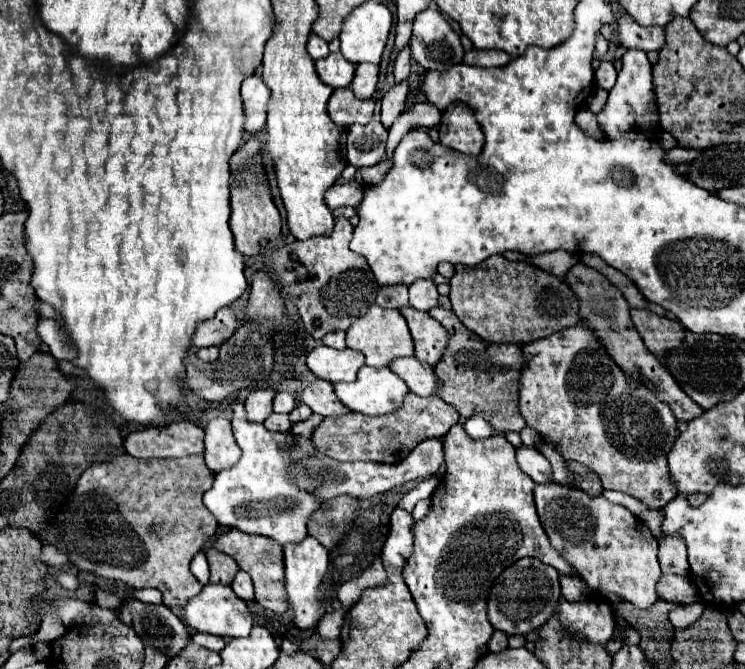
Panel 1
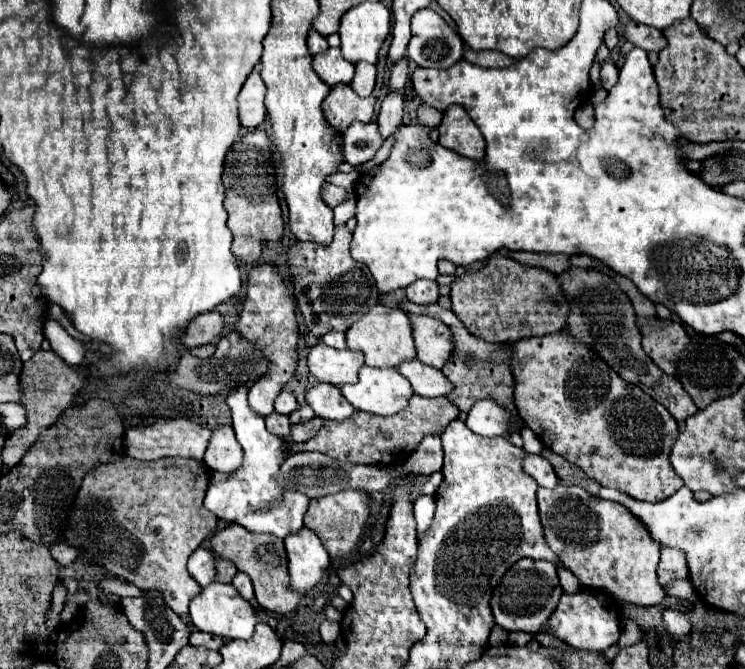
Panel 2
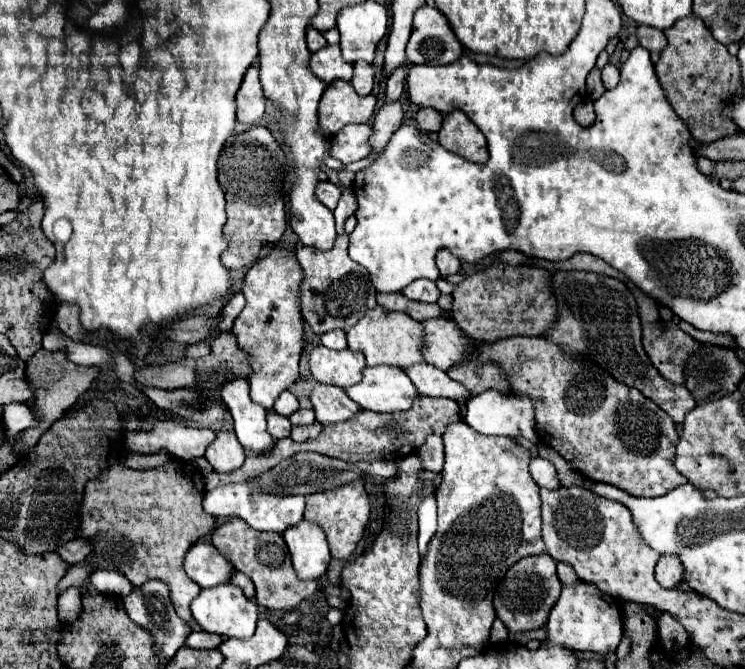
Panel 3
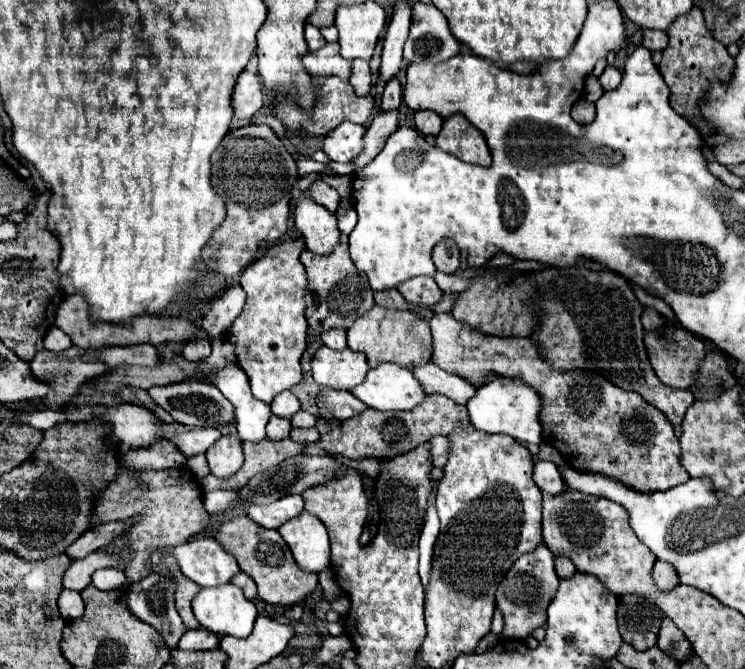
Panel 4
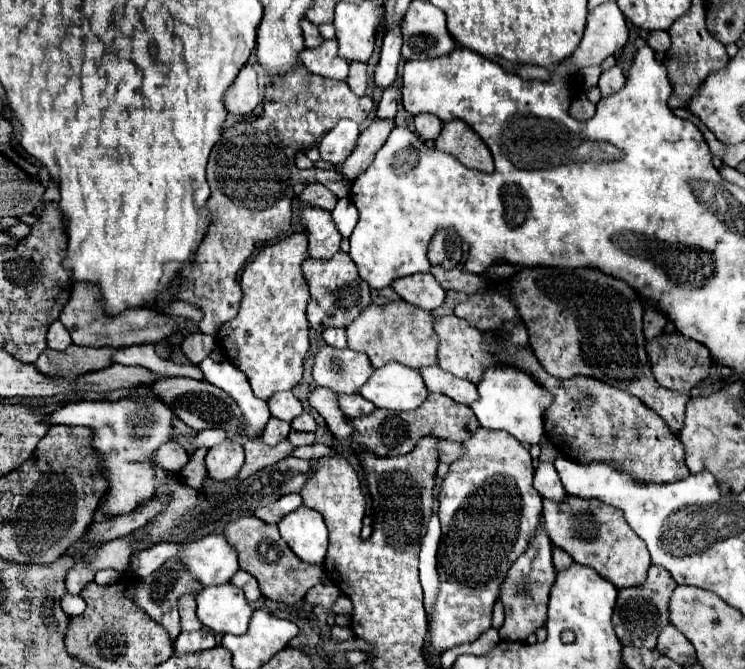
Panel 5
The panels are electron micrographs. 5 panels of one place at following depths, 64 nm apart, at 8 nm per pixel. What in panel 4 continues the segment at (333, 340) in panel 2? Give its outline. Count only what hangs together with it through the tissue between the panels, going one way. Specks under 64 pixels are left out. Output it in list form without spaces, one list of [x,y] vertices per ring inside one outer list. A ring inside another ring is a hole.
[[[328,330],[328,332],[322,334],[322,342],[328,348],[344,350],[346,348],[346,330]]]

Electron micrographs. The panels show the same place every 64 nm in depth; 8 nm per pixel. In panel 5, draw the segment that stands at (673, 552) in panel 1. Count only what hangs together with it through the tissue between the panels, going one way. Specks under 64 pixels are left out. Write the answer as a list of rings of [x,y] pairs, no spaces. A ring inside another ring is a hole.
[[[650,566],[646,584],[642,588],[624,588],[618,592],[616,608],[614,608],[614,630],[624,646],[636,648],[654,648],[658,632],[670,622],[668,620],[668,598],[676,588],[676,580],[662,566]]]

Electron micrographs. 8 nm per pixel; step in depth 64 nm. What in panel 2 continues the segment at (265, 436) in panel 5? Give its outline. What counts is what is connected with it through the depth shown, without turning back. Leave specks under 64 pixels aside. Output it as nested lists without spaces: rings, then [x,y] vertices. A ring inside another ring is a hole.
[[[270,414],[264,418],[266,420],[266,428],[276,434],[276,436],[282,436],[282,438],[288,438],[290,436],[290,420],[288,416],[282,416],[282,414]]]

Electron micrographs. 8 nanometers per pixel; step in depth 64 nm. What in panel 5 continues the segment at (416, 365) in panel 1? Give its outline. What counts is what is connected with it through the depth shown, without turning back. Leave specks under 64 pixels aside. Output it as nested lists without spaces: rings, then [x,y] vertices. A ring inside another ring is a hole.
[[[426,366],[418,370],[426,388],[430,392],[440,392],[460,404],[472,404],[478,398],[476,386],[464,378],[456,378],[450,372],[444,372],[440,366]]]

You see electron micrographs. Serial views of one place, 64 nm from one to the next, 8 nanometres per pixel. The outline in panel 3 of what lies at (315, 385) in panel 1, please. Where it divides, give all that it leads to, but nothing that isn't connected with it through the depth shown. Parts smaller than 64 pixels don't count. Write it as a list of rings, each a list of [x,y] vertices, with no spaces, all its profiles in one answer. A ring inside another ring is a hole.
[[[318,384],[312,390],[310,400],[316,412],[316,420],[322,424],[350,420],[360,410],[360,406],[356,406],[356,402],[352,402],[342,388],[328,384]]]

